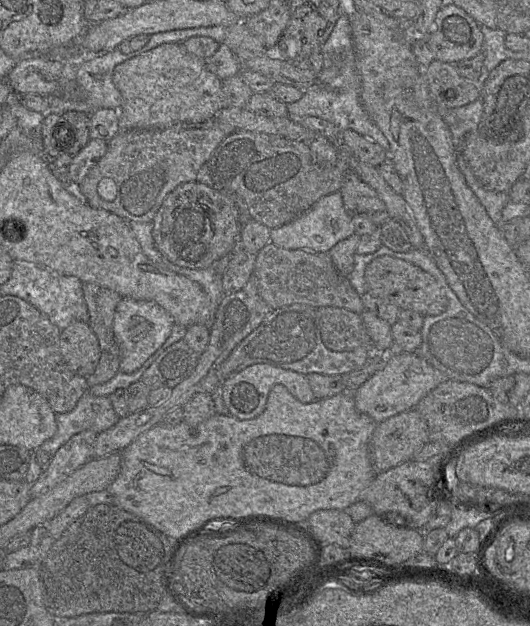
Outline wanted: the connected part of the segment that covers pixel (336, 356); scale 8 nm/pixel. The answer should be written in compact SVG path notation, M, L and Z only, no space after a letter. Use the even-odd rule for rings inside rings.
M293 304L273 310L262 323L245 337L220 367L220 380L237 374L254 364L270 364L304 375L342 375L361 368L374 353L373 348L358 347L351 351L336 352L322 342L316 319L316 308Z

